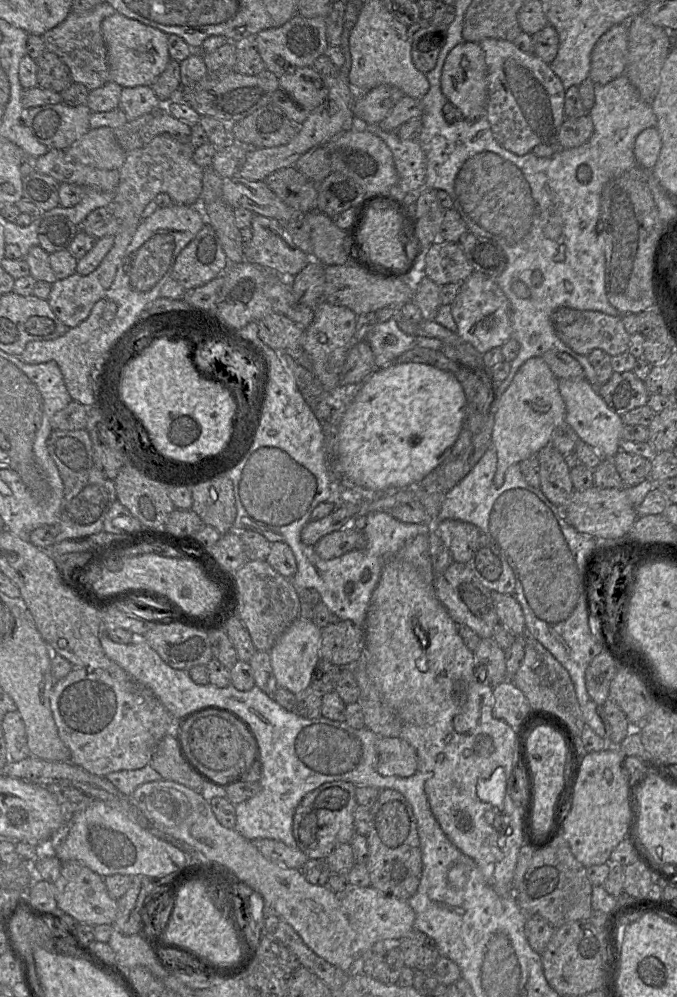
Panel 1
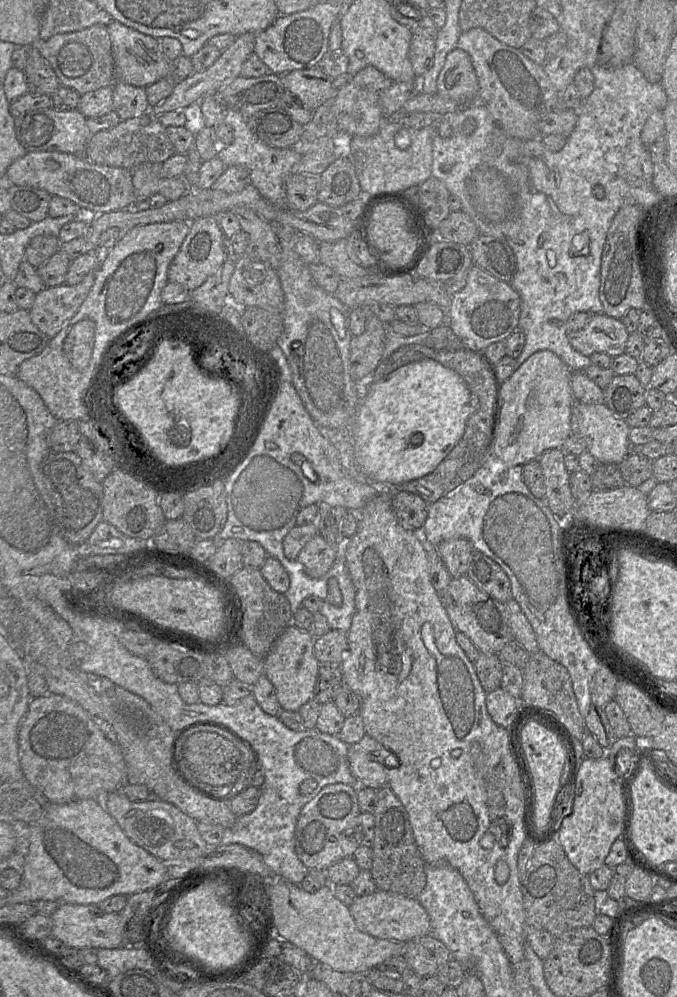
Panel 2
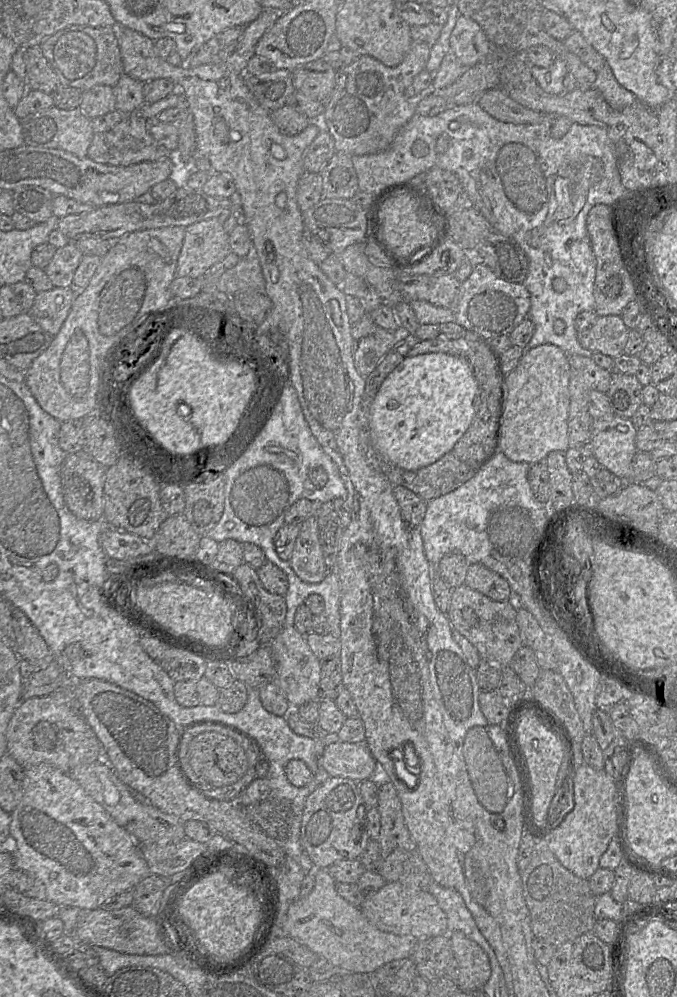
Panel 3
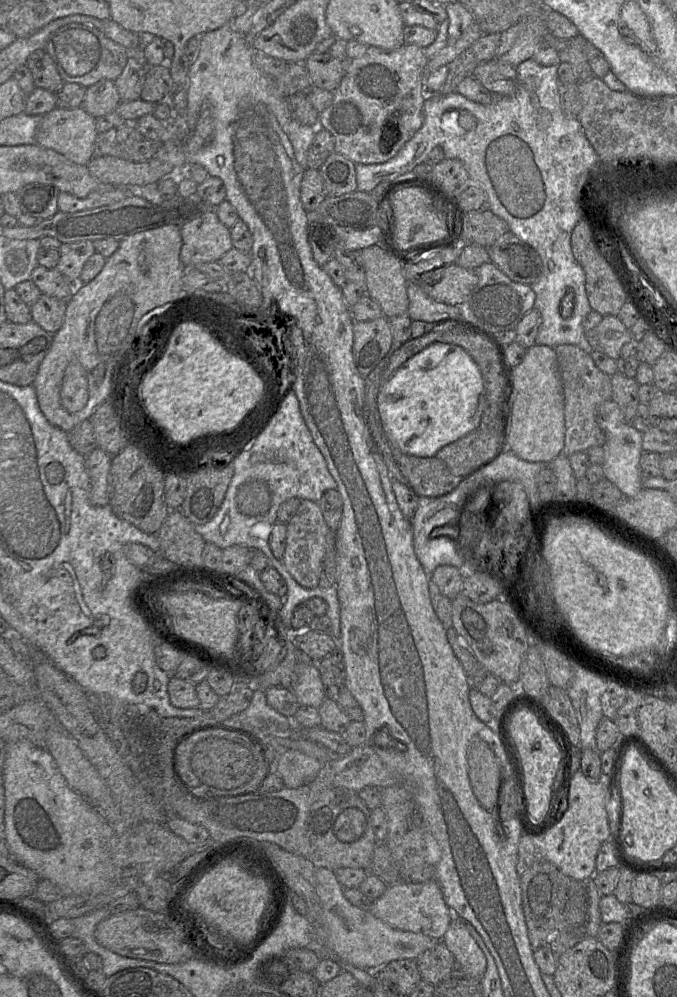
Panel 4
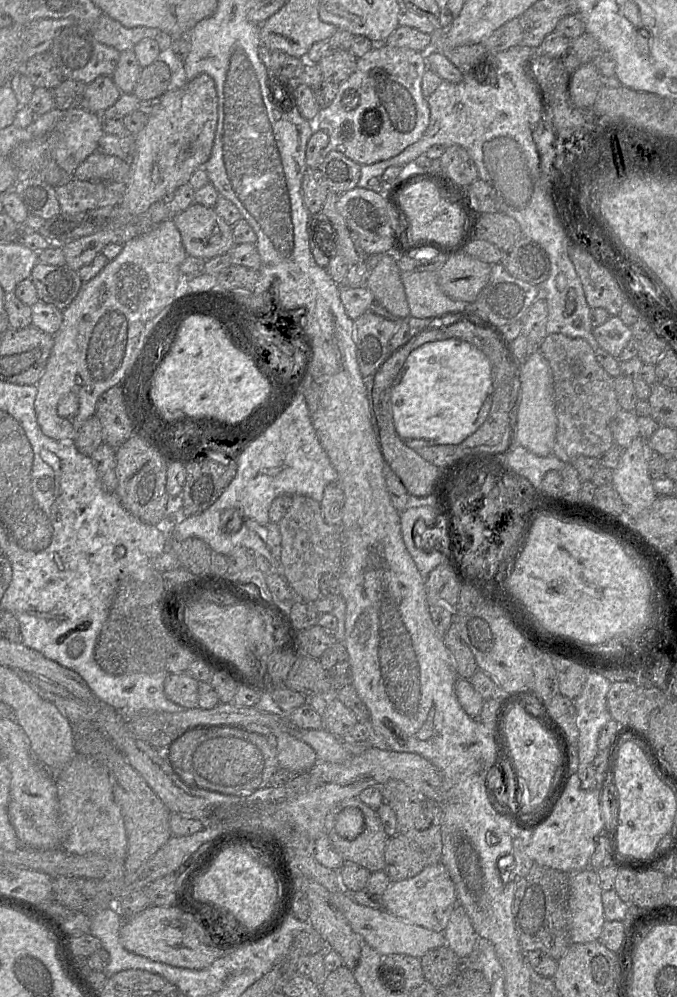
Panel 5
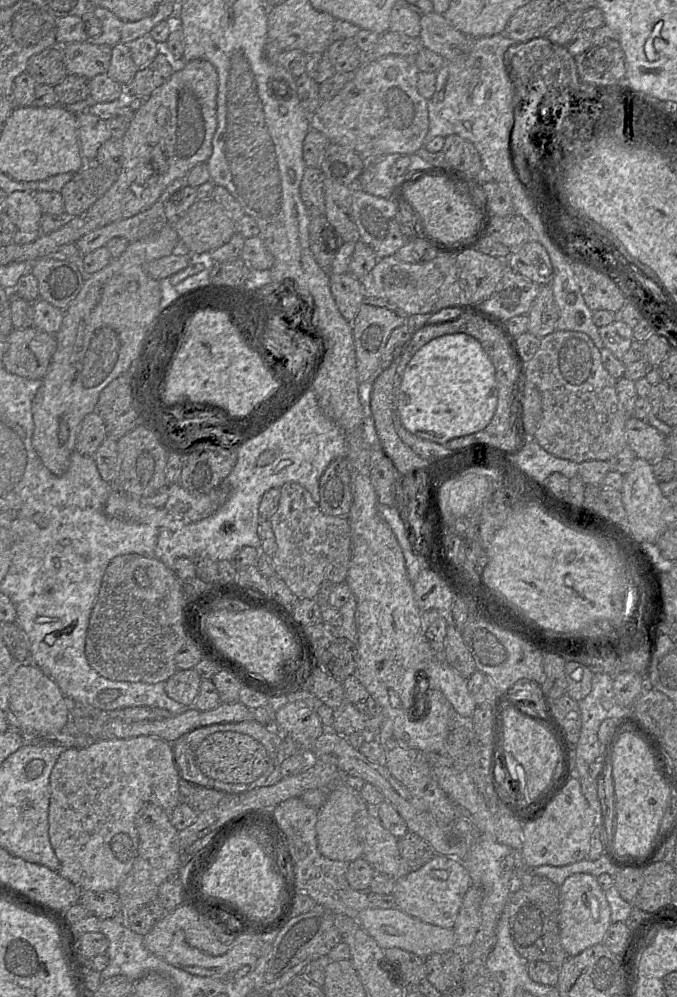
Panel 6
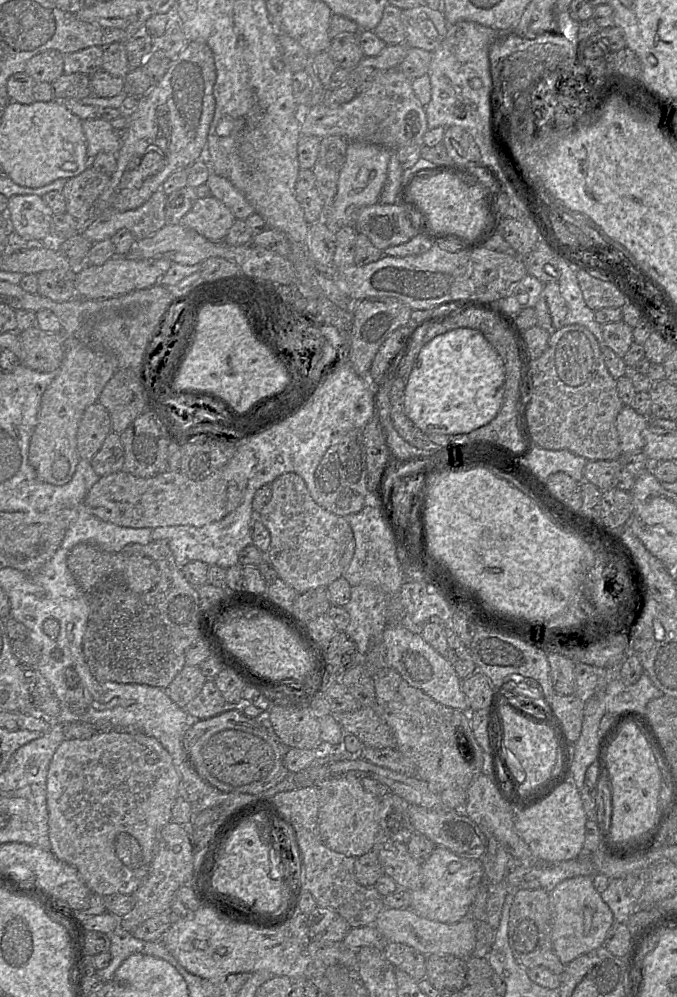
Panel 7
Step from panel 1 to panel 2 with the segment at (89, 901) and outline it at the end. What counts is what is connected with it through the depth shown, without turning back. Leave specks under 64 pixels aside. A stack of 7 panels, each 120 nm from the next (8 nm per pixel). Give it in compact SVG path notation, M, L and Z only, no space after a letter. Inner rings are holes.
M59 903L50 916L52 921L51 936L59 939L70 948L115 949L125 945L125 930L120 913L106 913L97 905Z

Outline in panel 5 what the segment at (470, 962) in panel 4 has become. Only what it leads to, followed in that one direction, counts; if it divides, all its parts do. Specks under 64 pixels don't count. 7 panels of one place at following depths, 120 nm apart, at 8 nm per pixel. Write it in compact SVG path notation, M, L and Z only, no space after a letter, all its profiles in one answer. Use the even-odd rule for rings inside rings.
M462 905L453 910L443 934L446 945L457 957L468 956L476 949L478 935Z

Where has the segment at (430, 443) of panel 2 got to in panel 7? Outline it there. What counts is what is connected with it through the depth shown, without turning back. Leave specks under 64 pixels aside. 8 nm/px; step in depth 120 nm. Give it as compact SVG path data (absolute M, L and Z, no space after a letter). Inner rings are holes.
M457 328L430 340L405 377L405 413L426 435L470 433L492 421L503 403L505 373L502 359L476 329Z

